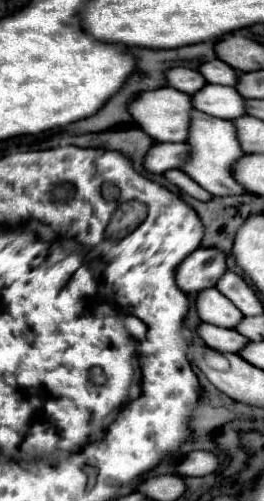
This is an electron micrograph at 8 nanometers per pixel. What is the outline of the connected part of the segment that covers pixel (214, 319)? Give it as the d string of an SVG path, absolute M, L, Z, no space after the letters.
M216 288L198 294L196 310L202 322L220 328L236 328L244 318L244 314L240 314L240 310L236 310L236 306L232 306L232 302L228 302L228 298L224 298L224 294L220 294Z

